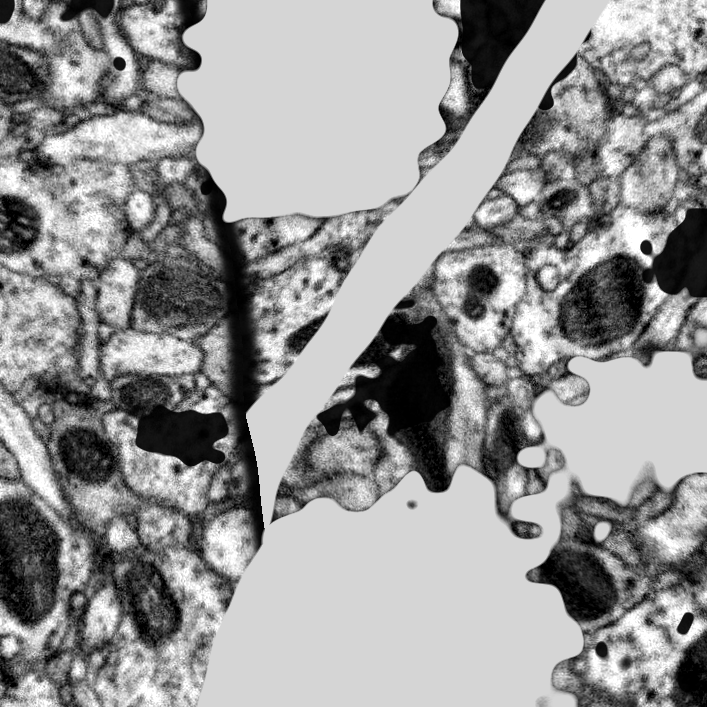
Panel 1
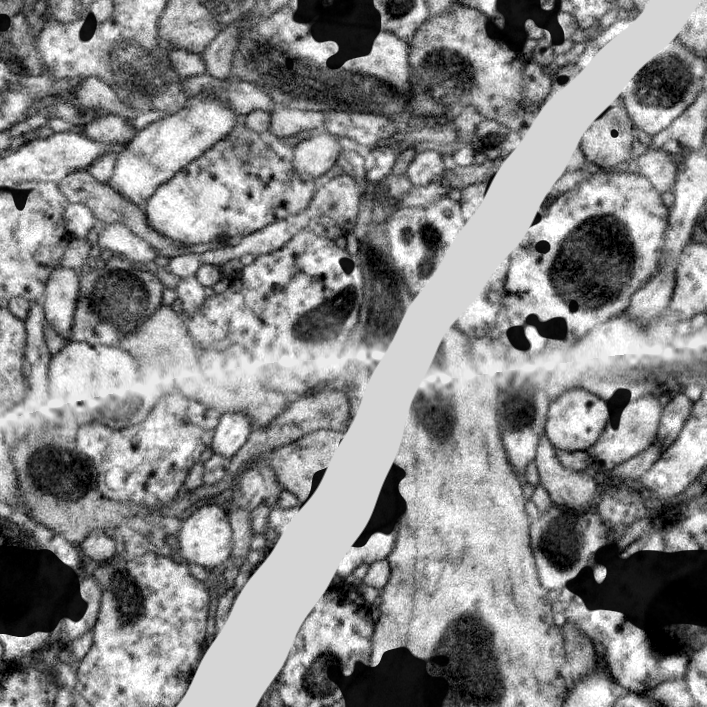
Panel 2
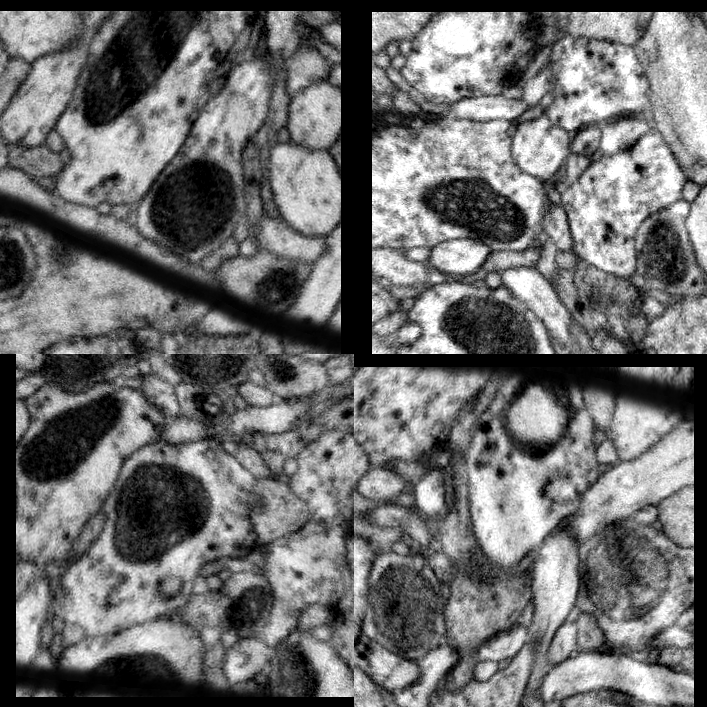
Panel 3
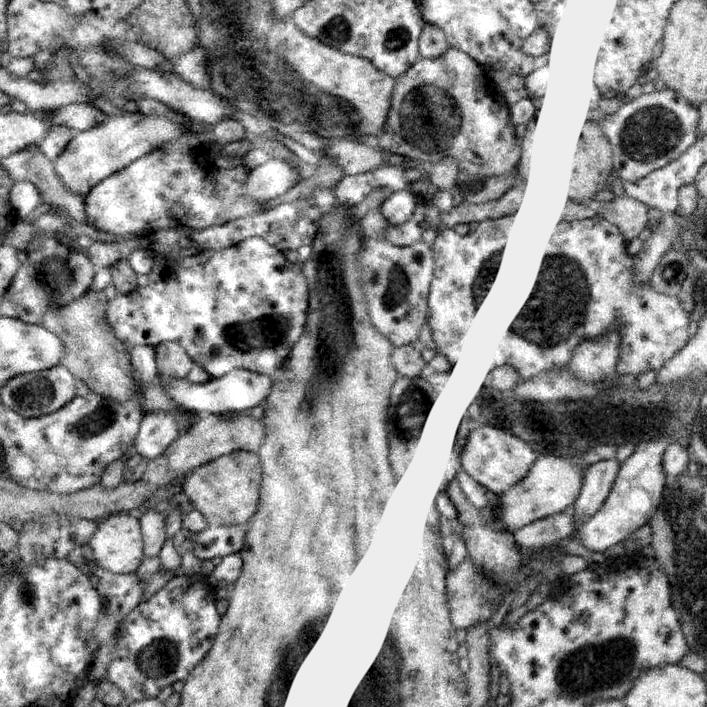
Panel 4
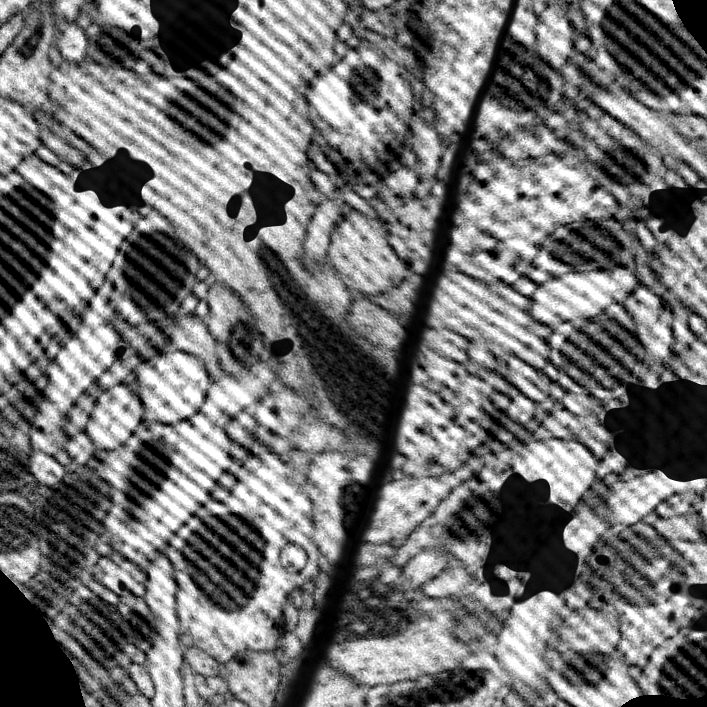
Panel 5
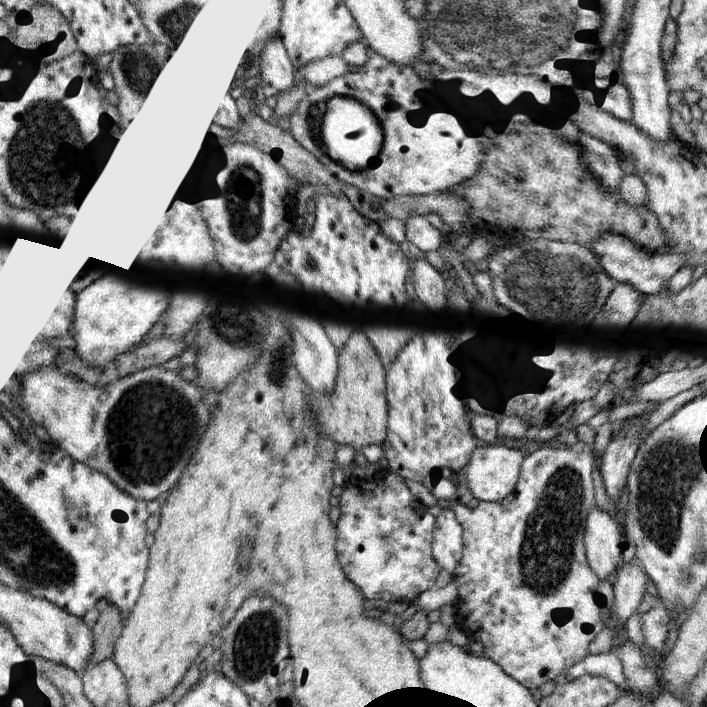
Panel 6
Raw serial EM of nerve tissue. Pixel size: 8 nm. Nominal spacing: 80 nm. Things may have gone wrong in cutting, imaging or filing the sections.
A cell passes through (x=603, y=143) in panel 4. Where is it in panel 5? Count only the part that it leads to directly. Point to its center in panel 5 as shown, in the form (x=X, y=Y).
(x=253, y=677)

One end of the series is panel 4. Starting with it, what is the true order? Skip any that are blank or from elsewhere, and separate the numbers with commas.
4, 2, 1, 5, 3, 6

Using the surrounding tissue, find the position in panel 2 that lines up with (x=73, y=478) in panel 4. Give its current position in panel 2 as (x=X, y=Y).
(x=163, y=480)

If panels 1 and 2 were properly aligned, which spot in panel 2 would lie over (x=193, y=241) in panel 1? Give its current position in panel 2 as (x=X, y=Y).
(x=117, y=237)

